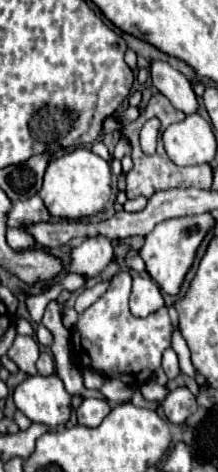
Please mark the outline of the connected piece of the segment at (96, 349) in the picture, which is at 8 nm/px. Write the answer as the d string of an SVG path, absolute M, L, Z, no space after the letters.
M117 273L111 279L107 293L79 315L77 335L73 333L73 347L81 367L91 367L105 377L117 377L125 383L141 385L161 367L161 355L171 345L173 325L167 307L161 307L147 317L131 315L127 305L129 279L129 273Z

